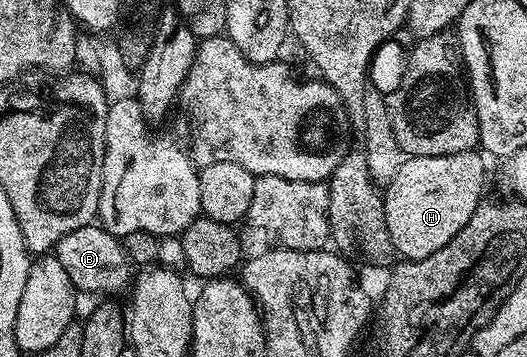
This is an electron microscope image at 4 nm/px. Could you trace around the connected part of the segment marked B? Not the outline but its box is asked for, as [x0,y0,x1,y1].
[54,222,134,298]

